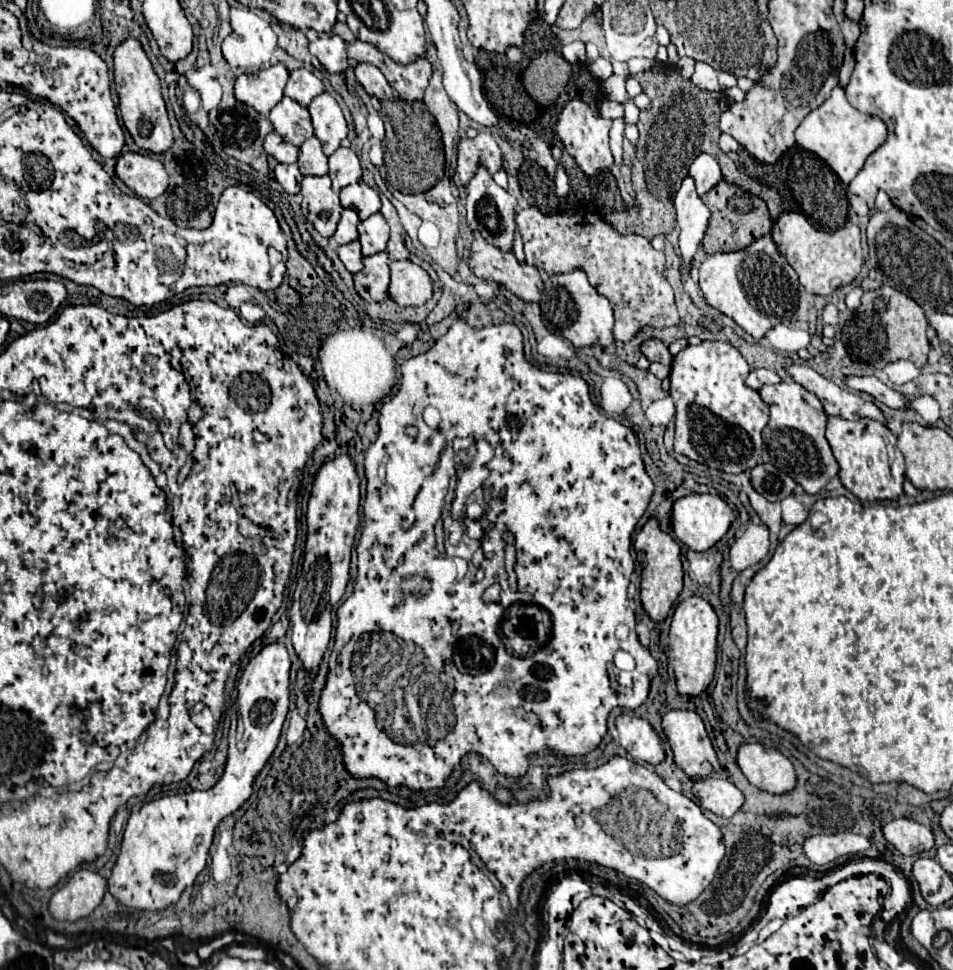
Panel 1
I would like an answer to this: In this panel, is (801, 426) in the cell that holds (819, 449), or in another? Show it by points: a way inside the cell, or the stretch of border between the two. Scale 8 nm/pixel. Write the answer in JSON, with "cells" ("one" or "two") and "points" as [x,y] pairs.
{"cells":"one","points":[[814,434]]}

